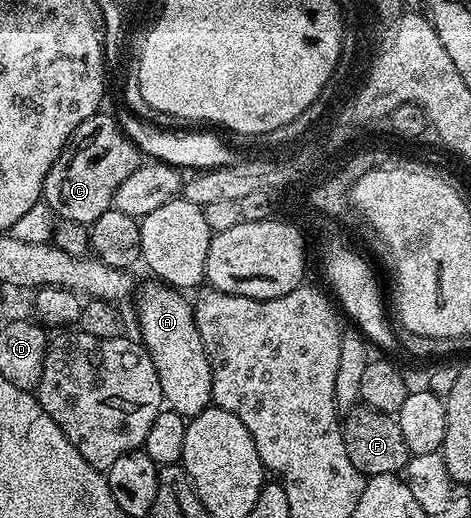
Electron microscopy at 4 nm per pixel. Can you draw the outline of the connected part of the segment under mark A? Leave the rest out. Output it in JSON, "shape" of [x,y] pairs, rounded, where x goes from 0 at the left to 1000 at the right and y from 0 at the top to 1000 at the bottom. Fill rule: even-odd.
{"shape":[[[316,542],[291,556],[293,577],[293,639],[297,660],[310,672],[331,705],[331,720],[340,728],[340,751],[350,784],[363,793],[382,797],[397,809],[423,801],[450,778],[450,712],[433,674],[433,658],[425,651],[425,635],[412,618],[412,597],[401,575],[393,577],[384,560],[357,554],[342,542]]]}

